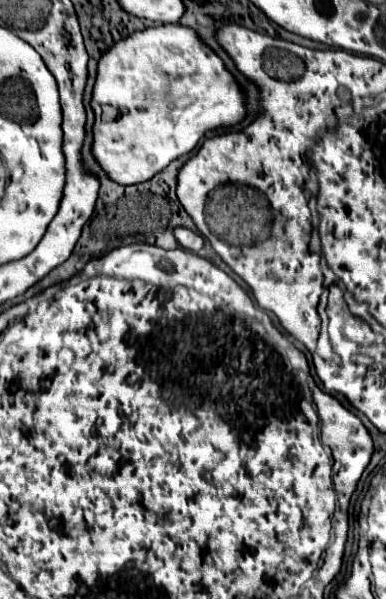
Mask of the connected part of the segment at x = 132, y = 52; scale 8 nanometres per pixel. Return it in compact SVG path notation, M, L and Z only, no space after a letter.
M157 25L157 27L147 27L143 31L135 31L127 37L123 37L121 41L113 43L99 59L97 63L97 79L93 85L93 93L91 93L91 103L89 107L95 113L95 123L93 123L93 145L91 145L91 153L95 157L95 161L101 165L101 169L105 171L105 175L117 183L117 185L139 185L149 181L153 175L157 175L159 171L163 171L173 159L187 155L195 149L195 145L205 137L207 131L217 129L217 127L229 127L239 123L245 117L245 107L243 107L243 95L239 91L239 85L235 83L233 75L223 67L221 59L207 47L201 43L201 39L195 39L193 31L187 31L187 27L179 27L179 25Z

